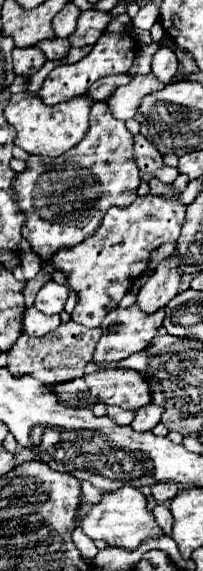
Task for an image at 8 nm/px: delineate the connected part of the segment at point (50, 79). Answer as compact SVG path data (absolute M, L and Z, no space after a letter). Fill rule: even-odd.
M104 33L102 39L94 45L94 49L90 51L88 57L84 57L82 61L68 65L62 63L58 67L54 67L50 71L50 75L44 79L42 89L38 91L38 97L46 103L46 105L56 105L62 101L68 101L72 97L84 95L88 91L88 87L96 81L102 79L104 75L118 75L118 73L126 73L136 57L138 51L138 43L134 41L134 37L130 37L128 33Z

